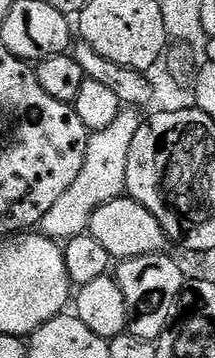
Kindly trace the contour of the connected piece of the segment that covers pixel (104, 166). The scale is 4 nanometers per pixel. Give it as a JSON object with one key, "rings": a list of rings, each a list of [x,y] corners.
{"rings":[[[121,122],[113,123],[103,131],[95,131],[88,141],[88,153],[84,157],[84,169],[80,169],[80,177],[68,185],[64,197],[56,200],[56,205],[44,213],[40,224],[41,234],[55,241],[69,241],[77,235],[89,232],[92,213],[100,209],[100,205],[108,205],[108,201],[116,201],[126,195],[126,166],[128,165],[128,149],[132,149],[133,130],[122,131]]]}

